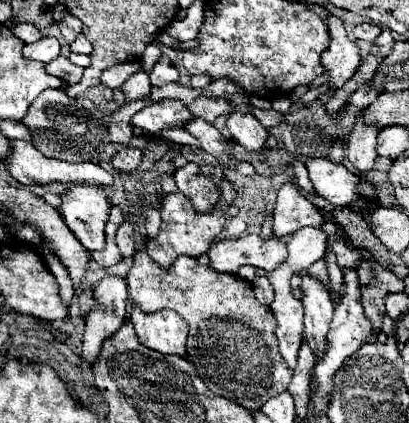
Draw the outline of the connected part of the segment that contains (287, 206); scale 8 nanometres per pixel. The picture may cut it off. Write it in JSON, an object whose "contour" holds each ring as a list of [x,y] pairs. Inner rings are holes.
{"contour":[[[288,178],[284,180],[276,198],[272,232],[276,238],[284,238],[304,226],[320,228],[328,236],[336,232],[336,224],[330,218],[326,218],[318,208],[314,208],[306,198],[300,196],[296,178]]]}

